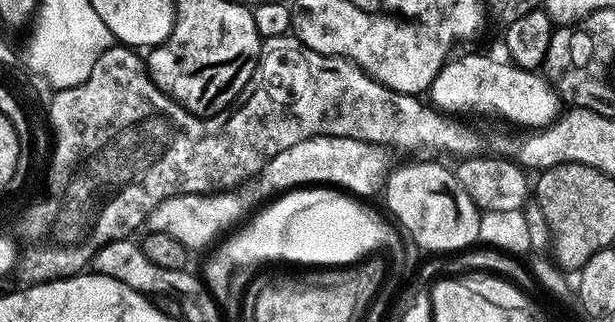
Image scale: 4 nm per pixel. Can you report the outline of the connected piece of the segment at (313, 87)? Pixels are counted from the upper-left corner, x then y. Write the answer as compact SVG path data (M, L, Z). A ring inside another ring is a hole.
M285 35L283 37L266 37L263 38L266 43L266 49L260 49L259 61L264 64L264 81L272 81L272 89L260 89L260 91L249 90L248 98L238 109L231 108L229 111L221 111L213 113L211 117L197 117L195 113L189 109L183 109L173 97L163 93L155 83L152 82L152 76L148 73L148 67L143 56L140 57L135 48L119 43L113 44L111 49L107 49L98 59L98 63L94 63L94 71L90 71L88 78L82 83L78 83L78 87L70 87L69 89L57 89L51 94L48 102L48 119L50 122L51 132L60 129L60 153L56 154L56 181L52 181L52 189L56 189L56 193L52 193L52 201L48 201L48 205L40 205L40 209L36 209L36 225L28 230L29 241L26 242L20 257L18 258L18 269L26 269L26 276L23 280L30 283L30 275L32 275L32 283L43 283L46 281L58 281L62 277L77 276L91 266L92 256L98 252L106 243L111 241L123 241L136 228L145 224L146 218L150 210L158 203L162 203L162 199L170 199L174 195L190 195L191 193L210 193L216 190L232 191L244 184L246 181L252 180L257 173L262 171L262 167L270 159L274 159L274 155L278 155L278 151L286 151L286 147L294 147L294 143L302 143L302 139L314 139L315 137L349 137L350 139L358 139L365 141L371 145L381 147L391 147L396 149L448 149L452 145L453 158L463 159L466 157L477 156L481 152L480 137L474 130L464 126L457 125L456 120L449 119L435 108L426 106L420 102L413 94L395 93L392 89L387 89L380 81L375 81L370 74L365 73L359 65L355 65L352 61L347 61L344 57L331 57L330 55L322 55L318 51L310 51L310 47L306 47L296 38L295 35Z

